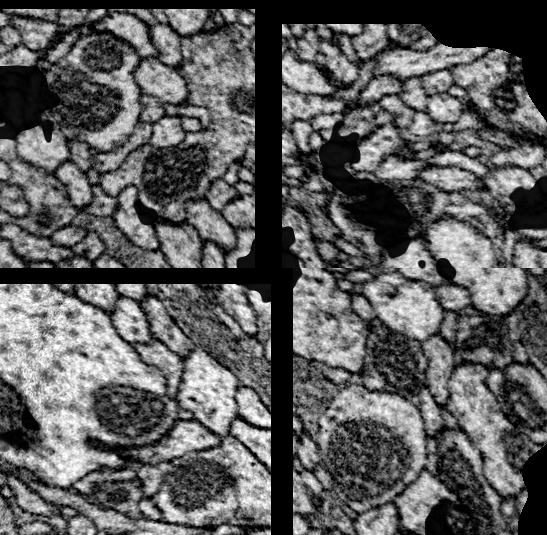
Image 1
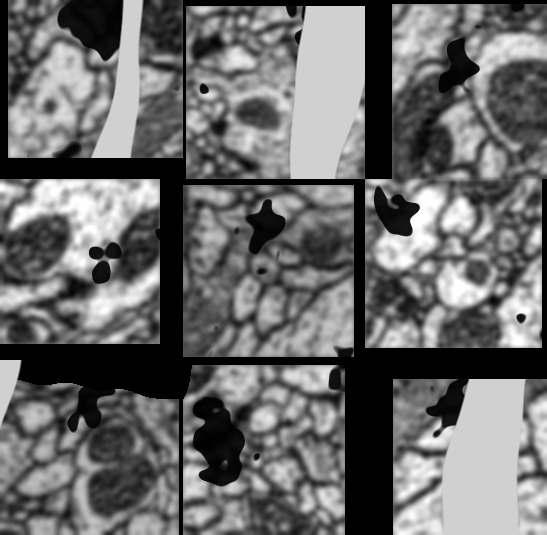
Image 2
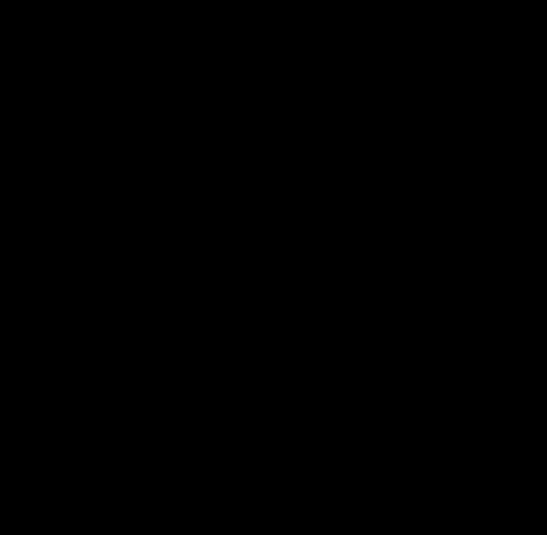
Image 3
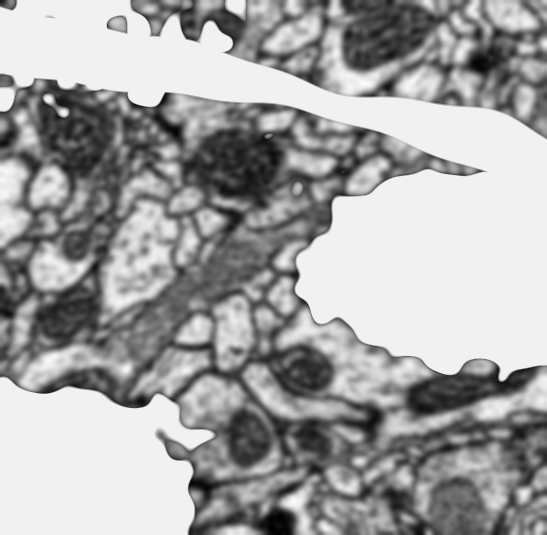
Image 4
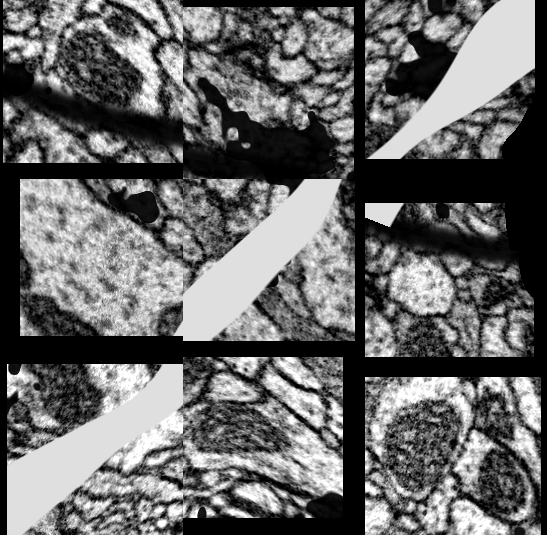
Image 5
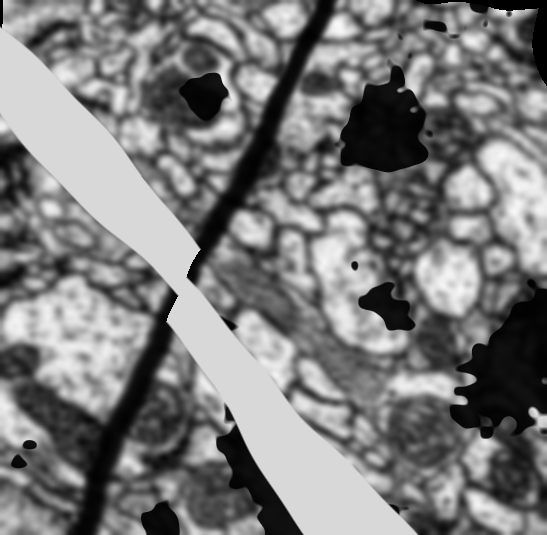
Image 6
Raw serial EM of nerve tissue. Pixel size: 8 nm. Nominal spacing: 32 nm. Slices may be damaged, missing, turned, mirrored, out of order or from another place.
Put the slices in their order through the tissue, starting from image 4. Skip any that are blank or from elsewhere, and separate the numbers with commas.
4, 2, 1, 6, 5

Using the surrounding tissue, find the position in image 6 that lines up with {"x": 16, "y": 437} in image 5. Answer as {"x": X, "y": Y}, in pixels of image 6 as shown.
{"x": 40, "y": 490}

